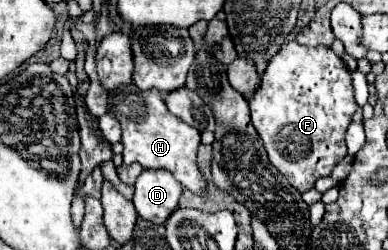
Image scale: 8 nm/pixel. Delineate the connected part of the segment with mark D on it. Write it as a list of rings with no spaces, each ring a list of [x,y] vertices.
[[[144,169],[136,179],[134,207],[138,215],[150,223],[164,225],[166,217],[178,207],[178,199],[182,195],[182,185],[170,171]]]

